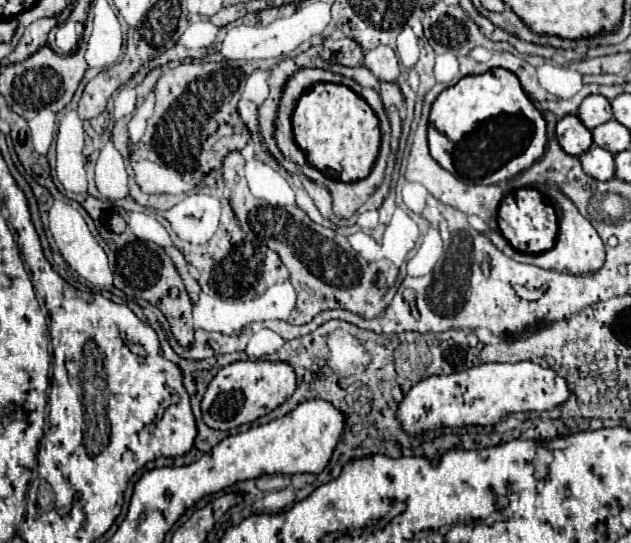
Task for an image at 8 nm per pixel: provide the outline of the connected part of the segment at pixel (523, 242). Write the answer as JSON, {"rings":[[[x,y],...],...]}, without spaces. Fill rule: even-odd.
{"rings":[[[520,188],[520,190],[510,192],[502,200],[500,210],[498,210],[498,226],[514,250],[538,254],[554,246],[558,218],[556,218],[554,206],[544,198],[544,194],[540,194],[536,188]]]}

